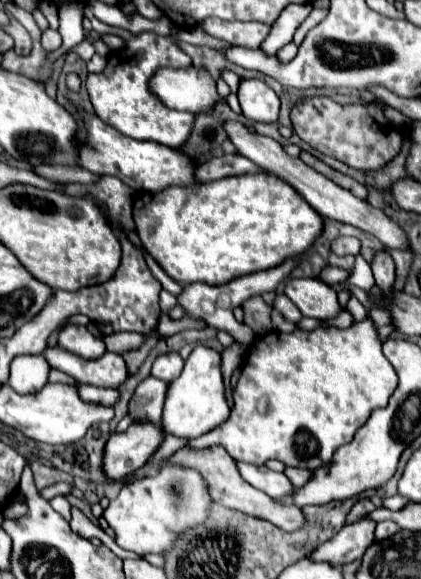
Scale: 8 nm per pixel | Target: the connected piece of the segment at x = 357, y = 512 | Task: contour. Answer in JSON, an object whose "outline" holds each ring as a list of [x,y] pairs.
{"outline":[[[368,498],[366,500],[358,500],[356,504],[354,504],[354,508],[350,510],[350,514],[346,516],[346,522],[350,524],[350,522],[356,522],[358,518],[362,518],[364,514],[368,514],[368,512],[372,512],[376,506]]]}

